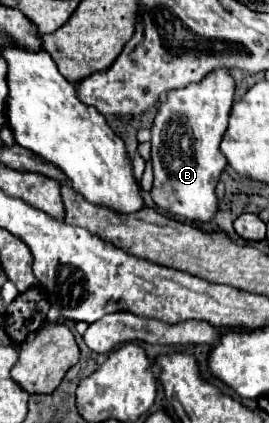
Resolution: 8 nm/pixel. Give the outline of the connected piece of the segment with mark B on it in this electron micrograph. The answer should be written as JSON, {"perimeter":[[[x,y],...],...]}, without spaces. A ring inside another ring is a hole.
{"perimeter":[[[216,70],[202,78],[202,82],[172,90],[162,98],[152,126],[154,184],[150,194],[158,208],[196,222],[210,222],[216,216],[216,184],[226,166],[226,158],[220,152],[220,140],[228,126],[232,96],[234,80],[230,72]]]}

